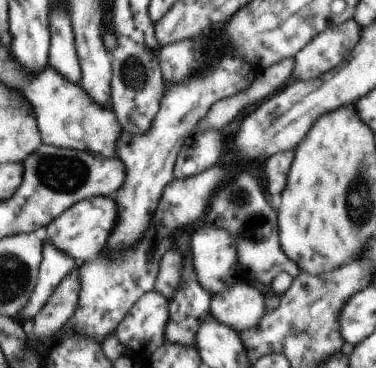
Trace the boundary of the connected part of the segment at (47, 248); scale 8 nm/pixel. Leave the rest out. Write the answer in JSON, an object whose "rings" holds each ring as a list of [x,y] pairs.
{"rings":[[[43,239],[44,243],[44,261],[40,267],[39,283],[28,303],[24,308],[22,315],[17,319],[26,328],[29,321],[33,321],[37,312],[48,302],[49,296],[58,287],[62,279],[75,267],[76,261],[59,251],[47,239]]]}

